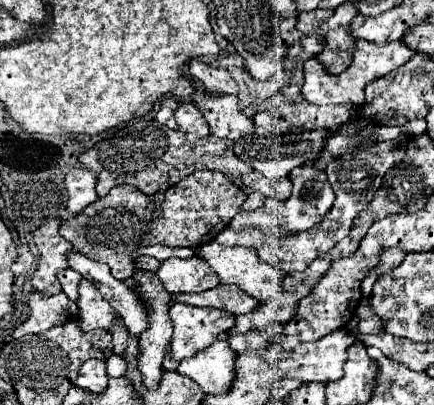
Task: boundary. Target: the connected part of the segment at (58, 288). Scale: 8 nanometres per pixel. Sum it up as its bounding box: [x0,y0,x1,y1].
[32,219,72,295]

